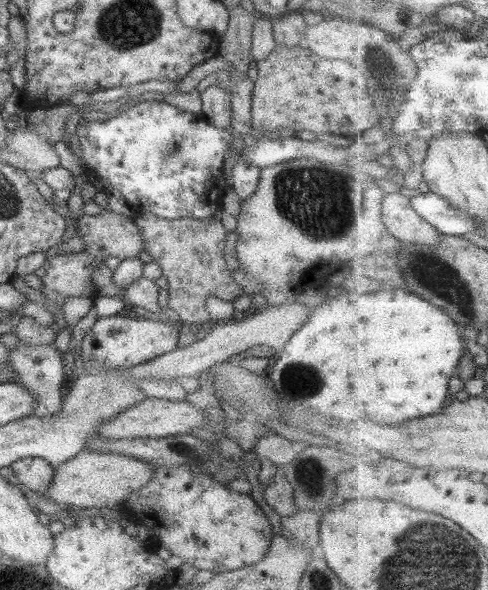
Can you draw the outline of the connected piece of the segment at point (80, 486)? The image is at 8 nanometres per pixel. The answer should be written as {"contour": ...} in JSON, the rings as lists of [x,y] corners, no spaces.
{"contour":[[[83,449],[72,459],[55,468],[52,484],[46,488],[46,493],[39,494],[44,494],[46,498],[63,507],[74,505],[76,509],[88,511],[94,507],[108,509],[119,505],[119,502],[138,488],[146,486],[154,476],[154,468],[156,466],[130,455]]]}

